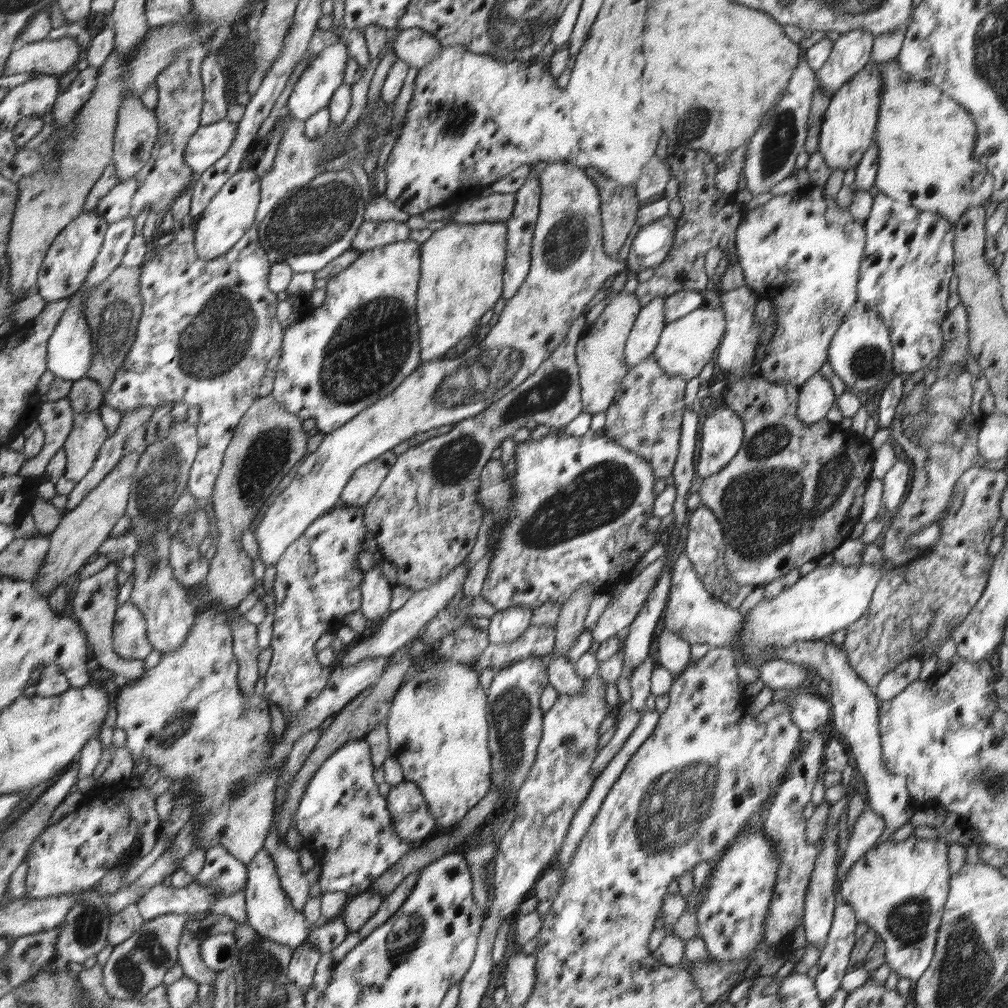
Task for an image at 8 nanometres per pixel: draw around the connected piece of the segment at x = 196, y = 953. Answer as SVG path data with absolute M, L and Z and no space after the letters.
M185 929L179 948L181 966L186 977L199 980L200 984L212 984L219 977L220 971L208 968L201 953L201 940L194 938L194 933Z

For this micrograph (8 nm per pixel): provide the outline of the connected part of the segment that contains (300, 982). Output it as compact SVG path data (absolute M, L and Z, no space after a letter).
M304 941L300 946L297 946L292 953L287 970L290 982L306 992L312 984L312 976L315 976L314 968L317 967L316 964L321 959L321 952L310 943Z

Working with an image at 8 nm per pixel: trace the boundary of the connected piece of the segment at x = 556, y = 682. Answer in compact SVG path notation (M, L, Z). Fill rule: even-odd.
M552 656L552 661L548 663L547 673L549 685L568 696L580 693L579 690L583 690L585 680L587 680L576 673L574 664L567 661L567 658L557 656Z

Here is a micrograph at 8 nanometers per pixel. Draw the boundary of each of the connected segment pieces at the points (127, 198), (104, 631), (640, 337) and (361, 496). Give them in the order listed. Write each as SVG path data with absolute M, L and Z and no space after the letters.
M206 44L187 48L177 56L177 61L158 77L160 102L156 114L160 122L159 140L148 165L140 171L140 175L126 183L116 185L96 208L96 211L104 215L111 225L130 217L137 217L146 208L150 208L150 211L153 210L160 216L164 215L196 180L196 172L188 166L184 157L188 143L201 128L200 119L206 102L202 64L208 58L208 54L210 46Z
M111 563L96 575L81 581L73 607L75 615L82 622L82 627L90 637L95 665L106 674L132 680L143 677L147 670L144 660L126 660L114 648L114 626L118 611L118 598L120 598L120 589L122 588L118 582L119 570L120 563Z
M654 297L641 307L625 344L625 361L629 370L652 355L666 326L665 302Z
M392 451L384 452L378 459L356 470L343 491L345 505L363 507L374 498L397 459Z

